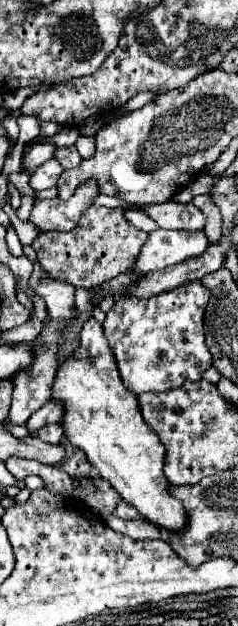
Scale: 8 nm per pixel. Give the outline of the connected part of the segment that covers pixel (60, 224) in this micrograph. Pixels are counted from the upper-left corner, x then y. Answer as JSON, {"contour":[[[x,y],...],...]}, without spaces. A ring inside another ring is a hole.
{"contour":[[[85,182],[83,186],[77,188],[77,192],[67,202],[59,200],[59,198],[35,202],[29,220],[41,232],[51,232],[51,230],[69,232],[77,226],[79,218],[91,206],[91,200],[95,196],[99,196],[97,184],[95,182]]]}

